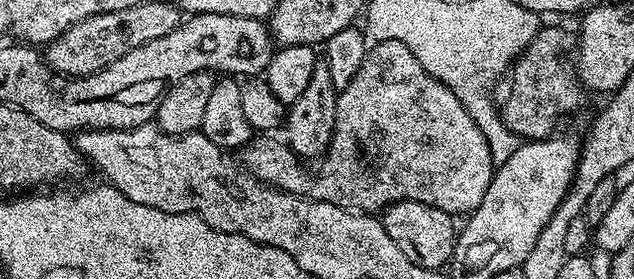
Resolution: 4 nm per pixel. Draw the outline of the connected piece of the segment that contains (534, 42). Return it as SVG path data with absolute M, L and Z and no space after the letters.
M544 25L516 56L506 79L508 88L501 99L499 96L498 110L506 129L510 129L521 140L548 138L557 130L556 122L579 105L582 87L569 59L573 47L573 36L571 39L560 27Z

